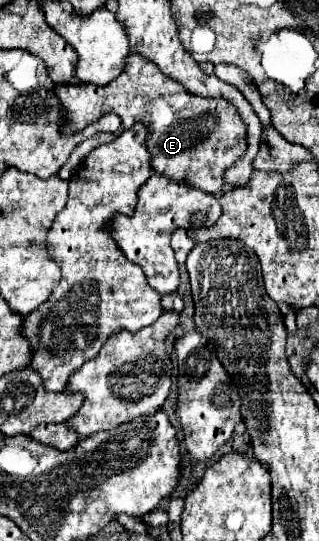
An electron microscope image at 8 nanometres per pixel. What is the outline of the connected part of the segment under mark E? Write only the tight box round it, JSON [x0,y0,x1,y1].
[54,53,246,193]

